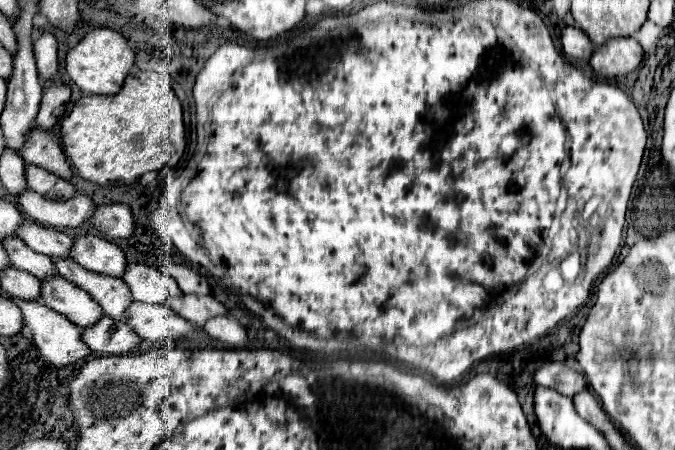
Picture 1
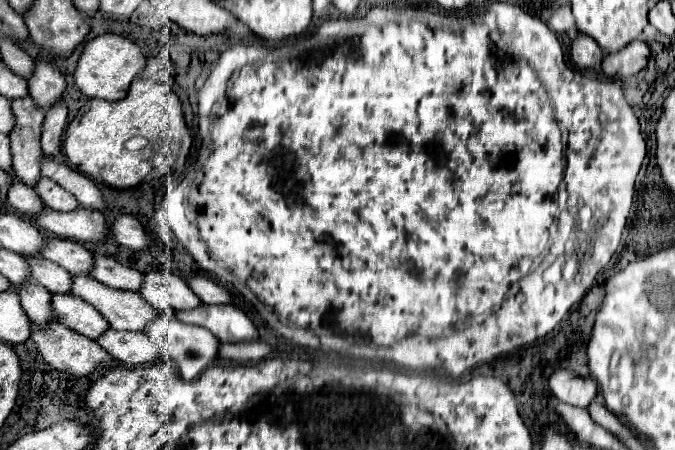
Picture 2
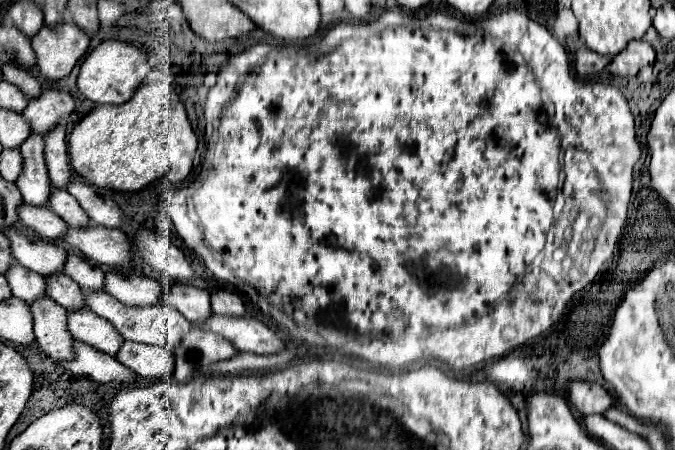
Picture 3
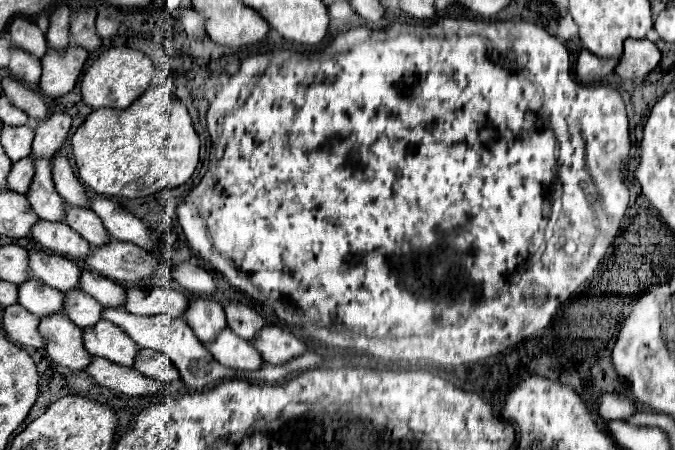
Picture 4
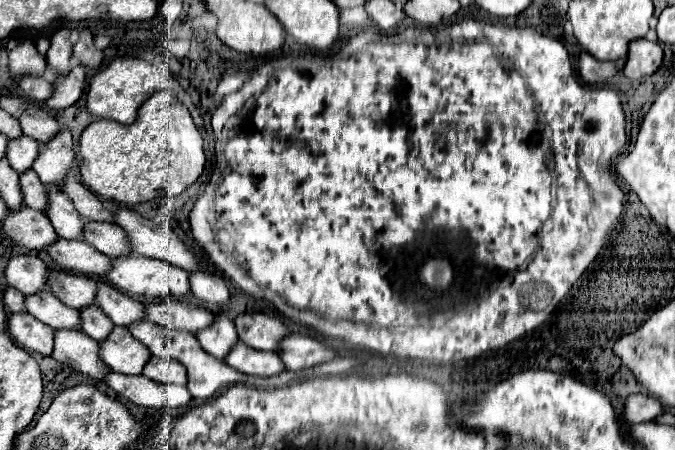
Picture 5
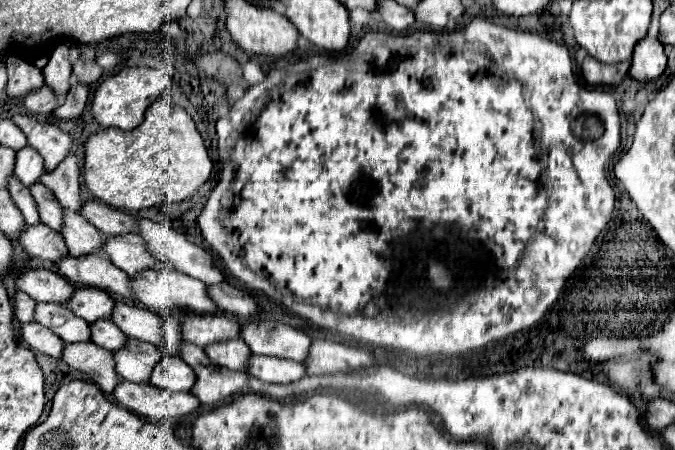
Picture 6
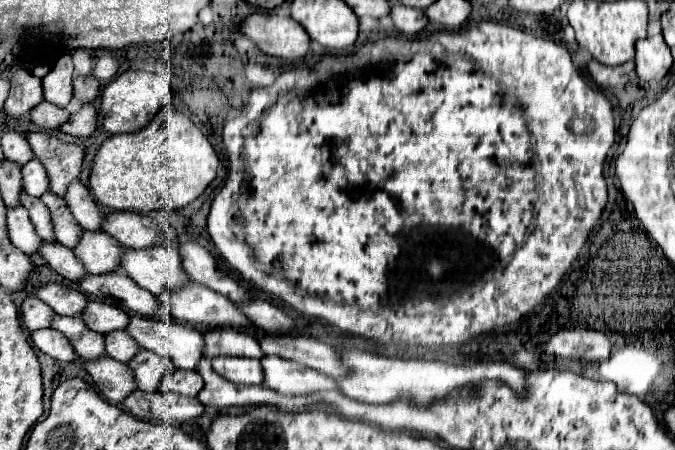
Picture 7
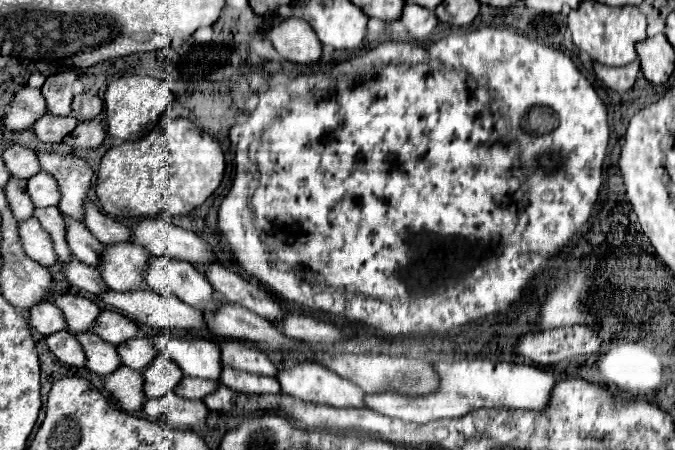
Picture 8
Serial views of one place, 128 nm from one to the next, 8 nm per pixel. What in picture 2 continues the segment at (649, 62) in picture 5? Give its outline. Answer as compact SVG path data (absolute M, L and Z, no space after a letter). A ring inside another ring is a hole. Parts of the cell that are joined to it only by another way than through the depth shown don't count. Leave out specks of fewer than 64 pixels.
M630 42L618 52L610 52L602 60L602 70L608 76L632 76L646 68L650 58L650 48L644 42Z

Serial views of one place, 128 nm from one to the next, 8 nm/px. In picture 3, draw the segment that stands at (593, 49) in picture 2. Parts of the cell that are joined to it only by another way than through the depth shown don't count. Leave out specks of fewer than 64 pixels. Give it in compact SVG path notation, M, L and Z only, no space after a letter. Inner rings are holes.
M582 46L582 48L576 52L576 62L574 62L574 66L576 66L576 72L578 72L580 76L590 76L590 74L602 72L610 62L612 62L610 56L600 56L600 54L588 50L586 46Z

